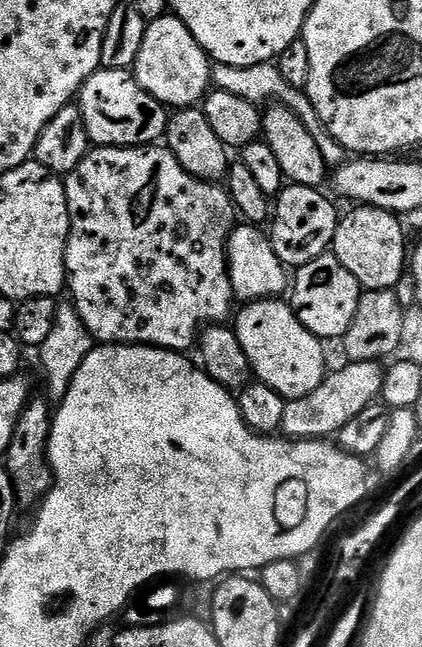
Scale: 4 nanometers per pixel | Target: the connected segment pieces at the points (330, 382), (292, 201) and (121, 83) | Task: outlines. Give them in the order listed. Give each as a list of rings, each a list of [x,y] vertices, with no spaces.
[[[375,360],[345,363],[337,372],[329,371],[316,390],[297,400],[289,400],[282,410],[279,431],[293,440],[335,437],[363,408],[379,397],[385,369]]]
[[[293,183],[275,193],[270,208],[272,229],[267,229],[266,235],[280,263],[289,269],[295,270],[314,262],[314,258],[325,255],[332,247],[338,211],[322,193],[320,188],[307,188]]]
[[[101,67],[78,91],[78,120],[93,145],[106,148],[148,146],[165,135],[169,113],[148,92],[141,90],[123,67]]]

